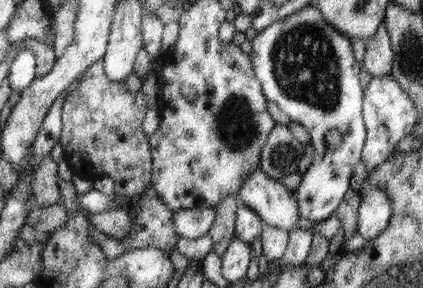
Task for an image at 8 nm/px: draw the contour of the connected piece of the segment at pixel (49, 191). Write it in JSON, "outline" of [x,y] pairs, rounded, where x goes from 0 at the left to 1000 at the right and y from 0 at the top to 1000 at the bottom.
{"outline":[[[118,535],[106,538],[83,587],[73,646],[83,694],[92,712],[132,712],[147,705],[142,653],[137,653],[135,566]]]}

